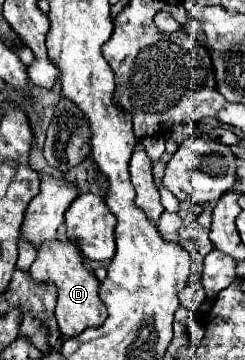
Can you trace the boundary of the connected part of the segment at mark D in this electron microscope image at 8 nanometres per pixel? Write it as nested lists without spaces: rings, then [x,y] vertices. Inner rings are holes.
[[[73,239],[45,241],[45,245],[41,245],[41,249],[37,249],[37,259],[33,261],[29,273],[37,281],[53,281],[57,285],[55,317],[59,323],[59,331],[65,337],[79,335],[83,329],[99,327],[105,321],[107,309],[105,309],[103,301],[99,301],[101,299],[99,281],[91,271],[87,271],[85,257],[81,255],[81,251],[77,249],[77,243],[73,243]]]

